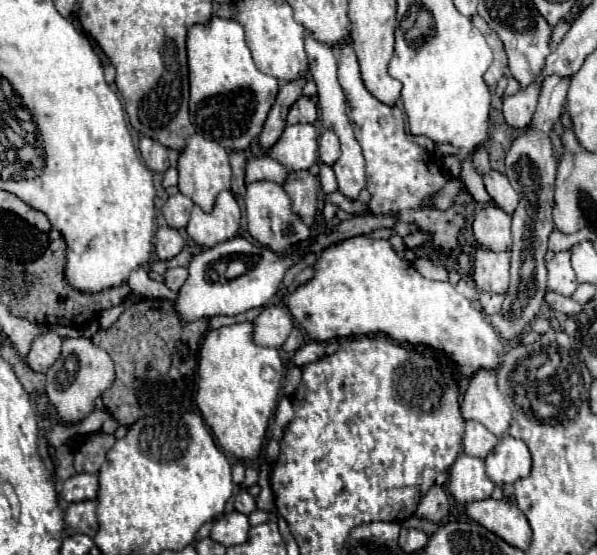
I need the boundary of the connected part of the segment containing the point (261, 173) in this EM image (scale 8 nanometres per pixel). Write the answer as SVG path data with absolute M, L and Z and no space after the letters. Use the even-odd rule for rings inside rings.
M258 155L258 157L250 157L248 159L246 183L268 179L268 181L276 181L276 183L282 185L286 175L288 175L288 169L282 167L278 161L270 159L268 155Z

